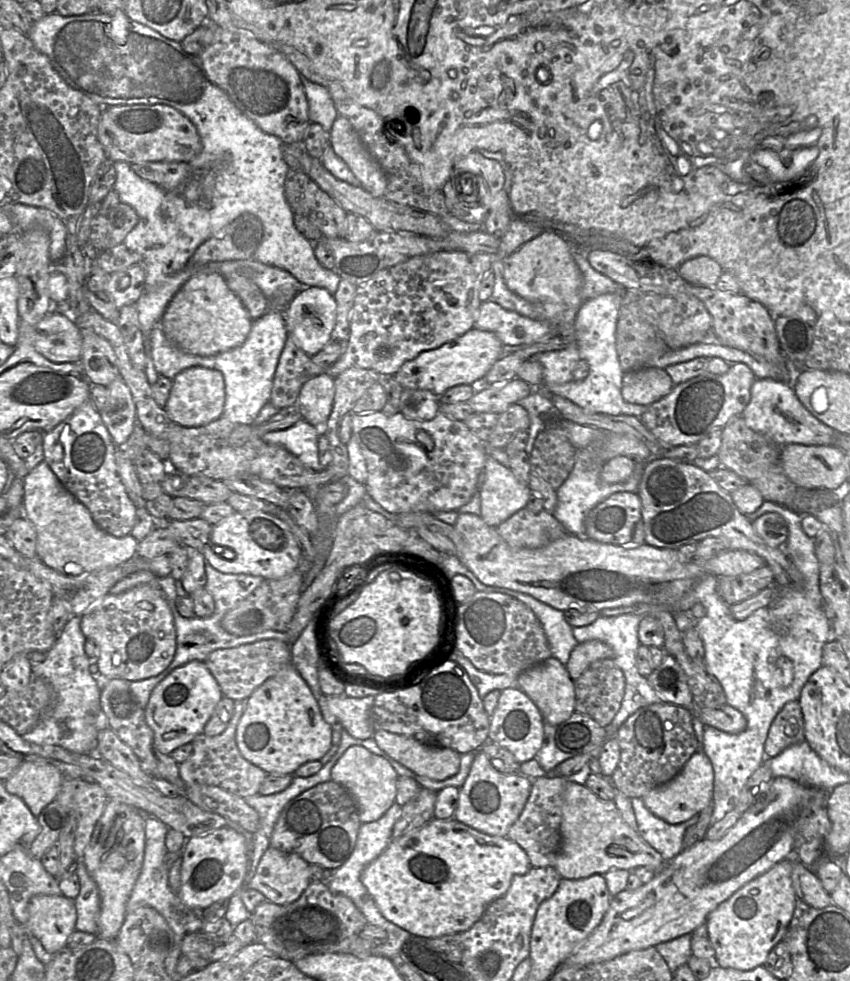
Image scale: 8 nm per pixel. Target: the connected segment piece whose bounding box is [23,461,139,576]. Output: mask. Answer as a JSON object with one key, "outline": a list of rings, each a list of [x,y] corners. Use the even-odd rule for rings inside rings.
{"outline":[[[43,461],[40,464],[38,464],[33,470],[29,472],[29,474],[24,478],[24,499],[23,499],[23,515],[26,517],[26,519],[34,526],[36,534],[37,534],[37,545],[36,545],[36,553],[37,557],[41,559],[41,561],[49,566],[50,568],[60,572],[63,575],[67,576],[79,576],[80,574],[90,573],[106,568],[113,568],[115,566],[118,566],[131,558],[135,557],[137,555],[137,549],[139,541],[134,538],[131,534],[124,536],[124,537],[115,537],[101,528],[97,526],[97,524],[94,522],[92,515],[90,511],[87,509],[87,507],[82,504],[75,496],[73,496],[59,481],[57,476],[54,474],[54,472],[51,470],[49,465]]]}

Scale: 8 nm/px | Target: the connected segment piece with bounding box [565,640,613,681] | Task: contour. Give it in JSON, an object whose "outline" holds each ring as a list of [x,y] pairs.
{"outline":[[[598,640],[579,643],[571,652],[566,669],[573,681],[577,680],[593,662],[613,658],[612,649]]]}

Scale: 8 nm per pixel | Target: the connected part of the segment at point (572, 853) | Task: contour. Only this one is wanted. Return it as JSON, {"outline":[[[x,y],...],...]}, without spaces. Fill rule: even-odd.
{"outline":[[[567,781],[564,792],[560,835],[561,845],[554,868],[561,878],[577,880],[587,878],[593,874],[604,875],[613,869],[625,869],[632,872],[638,867],[659,871],[667,864],[661,854],[642,839],[637,830],[632,829],[624,822],[614,801],[602,800],[585,785],[570,781]]]}

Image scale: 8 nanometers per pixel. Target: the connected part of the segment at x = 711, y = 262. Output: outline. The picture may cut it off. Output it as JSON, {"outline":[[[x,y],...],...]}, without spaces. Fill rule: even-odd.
{"outline":[[[696,256],[683,262],[676,269],[687,282],[713,288],[716,286],[723,268],[717,261],[708,256]]]}

